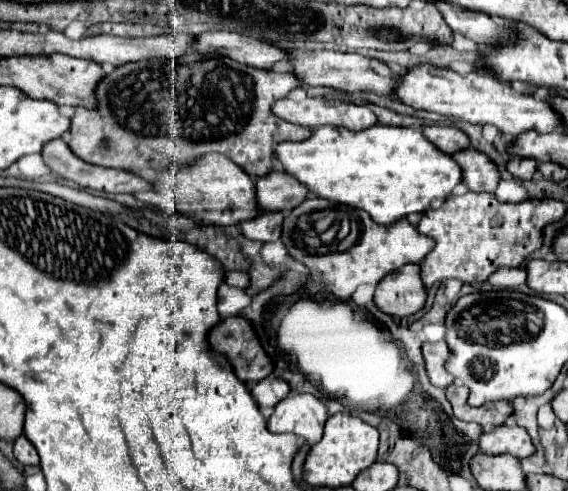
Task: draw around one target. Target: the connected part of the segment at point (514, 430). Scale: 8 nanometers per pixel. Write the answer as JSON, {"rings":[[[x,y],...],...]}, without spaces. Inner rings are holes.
{"rings":[[[516,424],[500,426],[494,432],[480,436],[480,450],[486,454],[512,454],[516,458],[528,458],[536,452],[528,432]]]}

